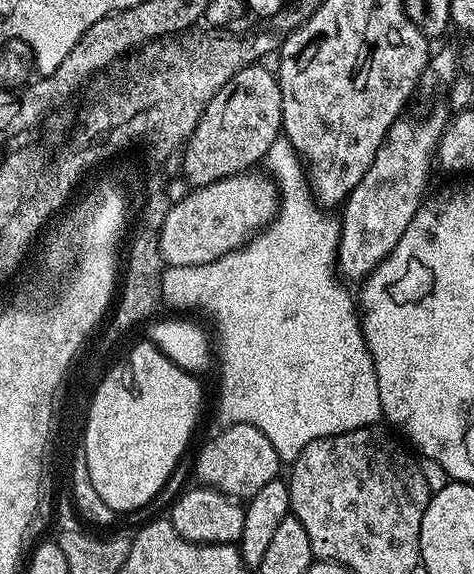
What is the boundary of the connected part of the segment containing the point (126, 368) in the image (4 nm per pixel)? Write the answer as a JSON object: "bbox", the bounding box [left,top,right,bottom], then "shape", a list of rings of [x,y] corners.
{"bbox":[81,341,203,513],"shape":[[[150,341],[142,342],[99,380],[91,396],[86,426],[81,436],[81,452],[88,466],[89,478],[98,496],[117,513],[135,511],[145,506],[170,481],[179,458],[187,451],[187,442],[195,431],[195,422],[203,407],[200,380],[179,368]]]}

